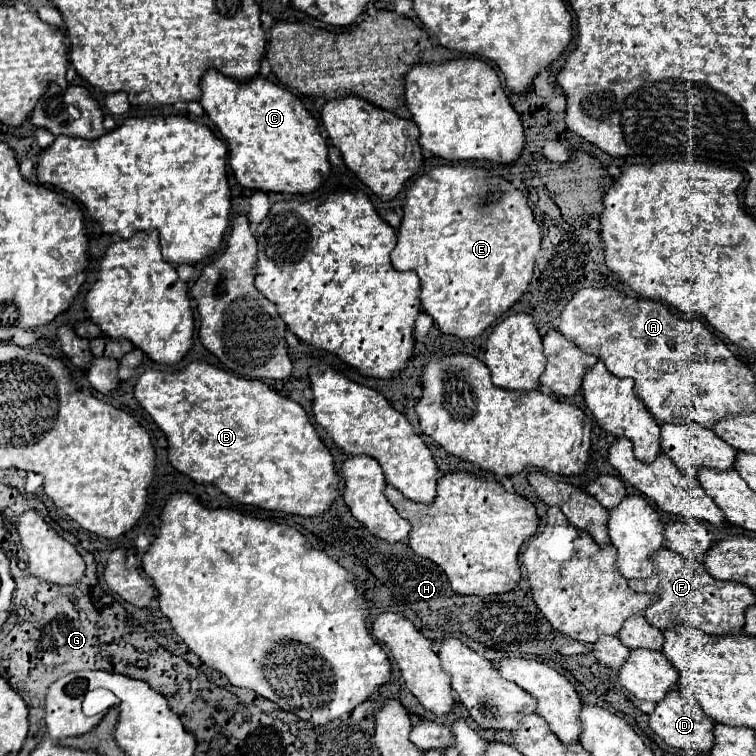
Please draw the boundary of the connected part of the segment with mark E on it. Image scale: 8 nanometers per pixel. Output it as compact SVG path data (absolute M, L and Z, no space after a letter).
M469 163L441 165L411 181L407 205L403 209L397 245L391 253L393 267L415 271L421 279L421 307L433 317L445 335L459 339L481 337L505 311L509 311L527 291L533 279L533 265L539 251L541 235L533 211L519 189L483 167Z

